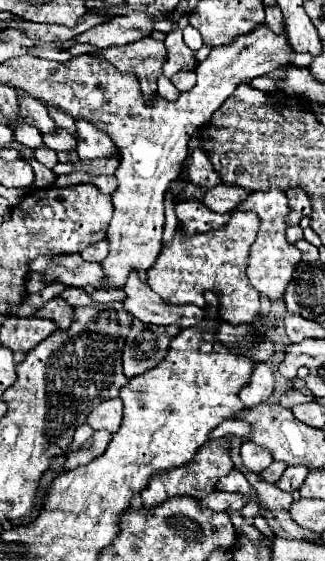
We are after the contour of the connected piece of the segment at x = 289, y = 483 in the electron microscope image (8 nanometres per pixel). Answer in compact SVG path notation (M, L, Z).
M287 467L285 473L283 473L283 477L277 481L277 487L281 491L285 491L285 493L293 493L293 491L301 489L307 473L309 471L305 467Z

